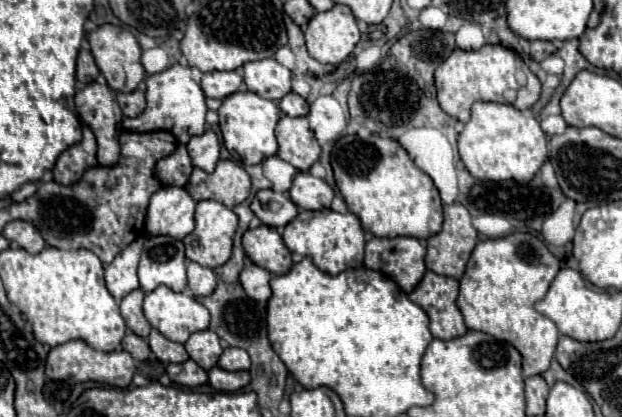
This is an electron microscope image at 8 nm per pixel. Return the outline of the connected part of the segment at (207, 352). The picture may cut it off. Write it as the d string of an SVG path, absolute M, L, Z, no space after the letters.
M201 330L193 332L189 340L185 342L185 350L191 360L195 360L203 370L209 370L217 364L223 348L221 340L213 330Z

